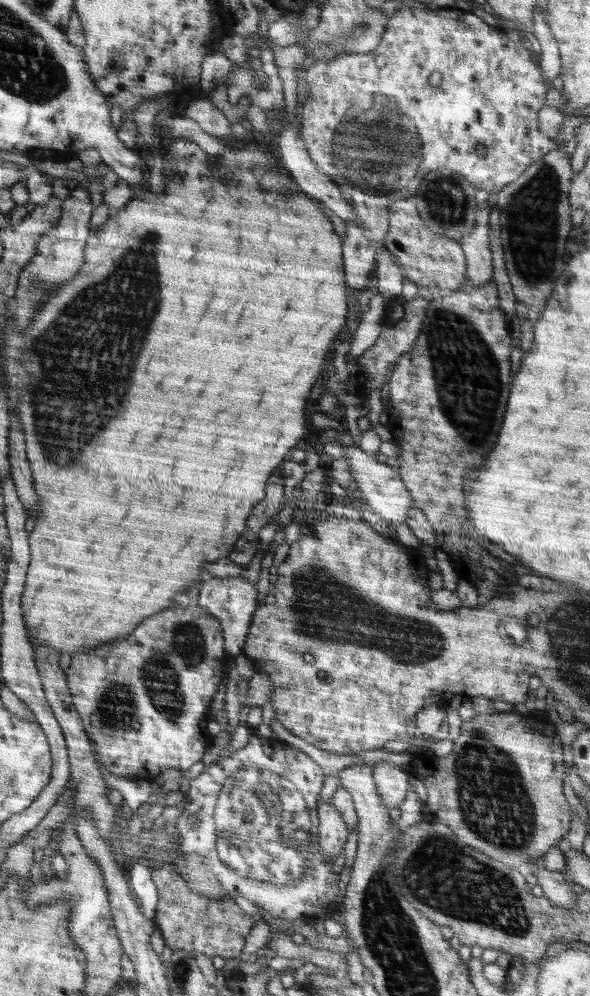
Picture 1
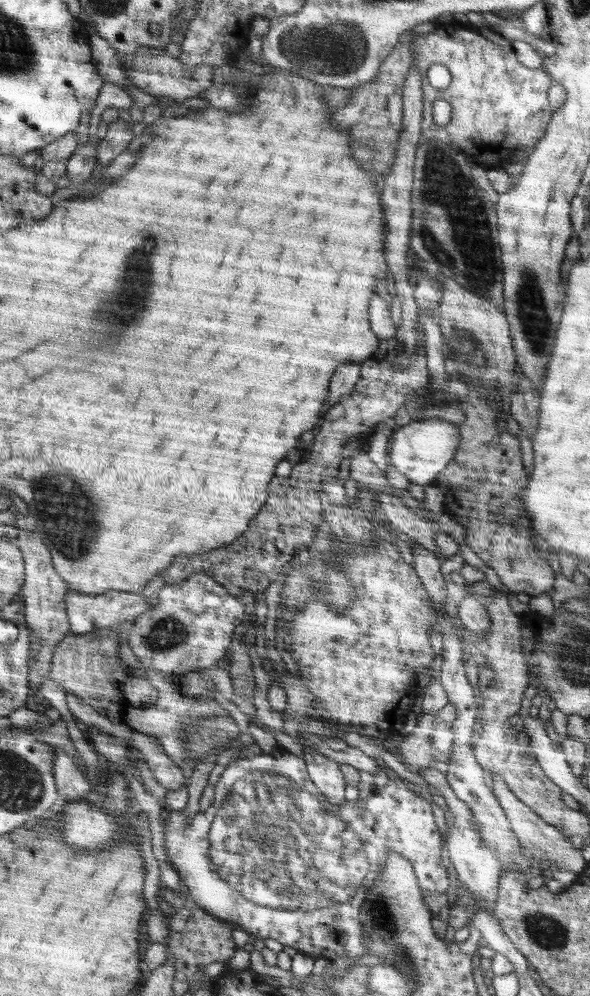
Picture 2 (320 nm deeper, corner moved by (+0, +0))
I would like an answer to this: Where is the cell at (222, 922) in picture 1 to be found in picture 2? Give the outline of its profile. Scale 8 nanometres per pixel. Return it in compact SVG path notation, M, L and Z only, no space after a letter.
M161 889L164 890L162 900L172 906L176 913L167 918L169 938L163 942L153 942L146 950L146 958L144 958L146 971L154 970L164 964L168 958L174 963L175 972L182 972L191 979L198 971L199 965L206 966L212 962L228 965L230 958L234 956L234 951L237 949L233 937L234 930L238 928L236 924L224 921L206 912L186 893L179 895L169 889Z

